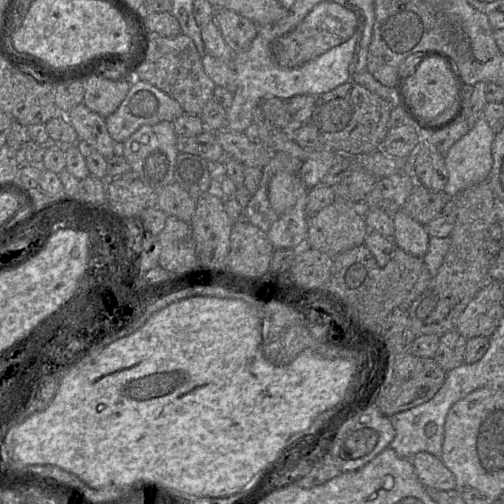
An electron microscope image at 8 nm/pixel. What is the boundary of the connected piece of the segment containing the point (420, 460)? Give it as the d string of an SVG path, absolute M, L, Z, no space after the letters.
M418 452L411 458L411 462L419 480L427 489L455 489L455 477L440 458L428 452Z

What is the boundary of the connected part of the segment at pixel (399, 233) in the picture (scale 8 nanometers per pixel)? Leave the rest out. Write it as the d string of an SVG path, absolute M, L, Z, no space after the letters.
M402 209L396 211L392 219L395 228L392 240L395 246L412 256L423 258L430 240L425 226L413 220Z

